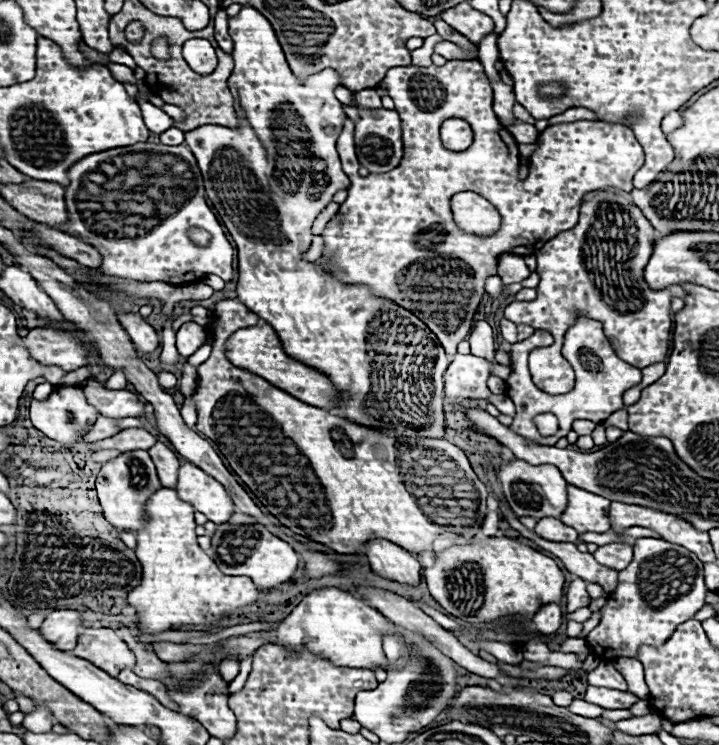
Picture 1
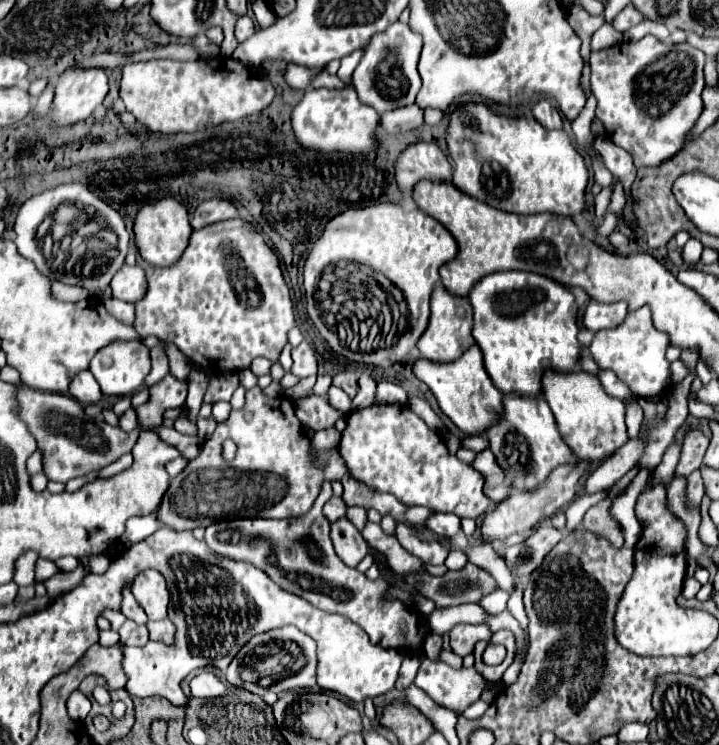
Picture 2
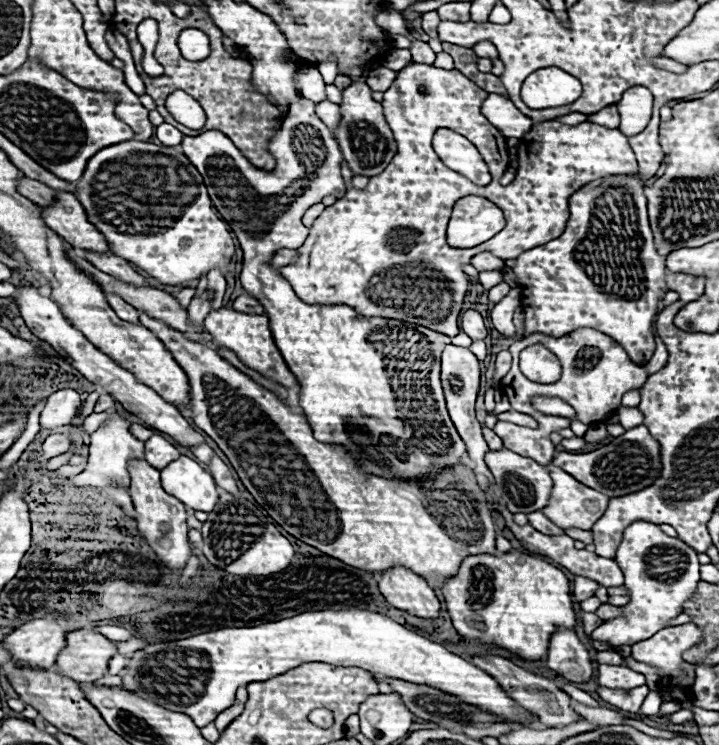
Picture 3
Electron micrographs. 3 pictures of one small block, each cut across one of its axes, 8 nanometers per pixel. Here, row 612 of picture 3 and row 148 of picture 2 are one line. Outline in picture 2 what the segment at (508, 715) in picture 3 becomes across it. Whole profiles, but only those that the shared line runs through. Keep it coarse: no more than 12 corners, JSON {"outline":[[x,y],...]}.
{"outline":[[308,90],[290,122],[300,148],[378,148],[380,114],[344,90]]}

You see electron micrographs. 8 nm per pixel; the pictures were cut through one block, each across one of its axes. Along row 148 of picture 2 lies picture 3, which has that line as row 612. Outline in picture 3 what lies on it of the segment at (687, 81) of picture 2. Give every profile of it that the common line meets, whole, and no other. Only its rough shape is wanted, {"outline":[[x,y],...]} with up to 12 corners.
{"outline":[[636,520],[614,560],[630,602],[590,634],[654,636],[700,582],[696,550]]}

